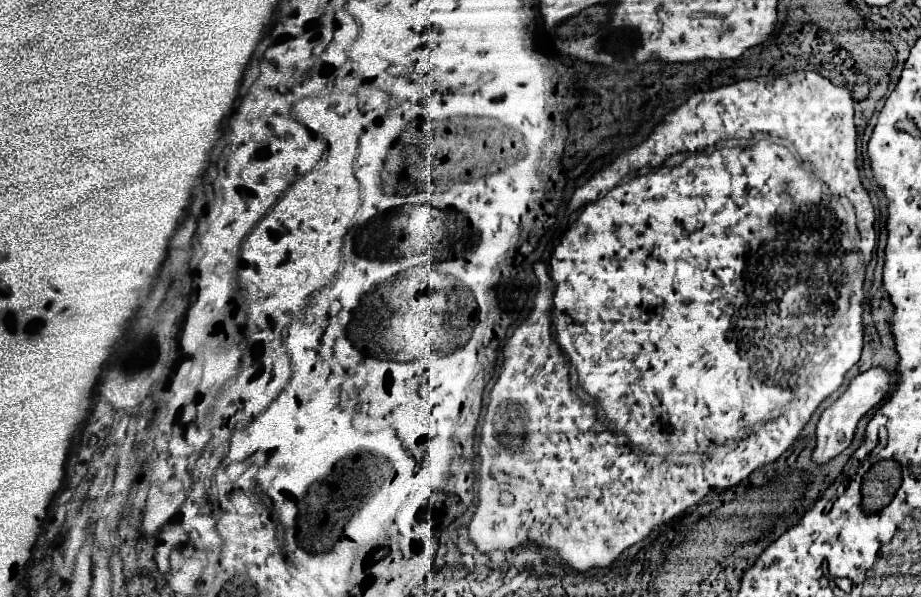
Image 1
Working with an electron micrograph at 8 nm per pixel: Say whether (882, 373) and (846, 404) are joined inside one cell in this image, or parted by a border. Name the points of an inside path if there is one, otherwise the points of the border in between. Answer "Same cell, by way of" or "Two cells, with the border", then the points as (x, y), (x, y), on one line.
Same cell, by way of (865, 392)

